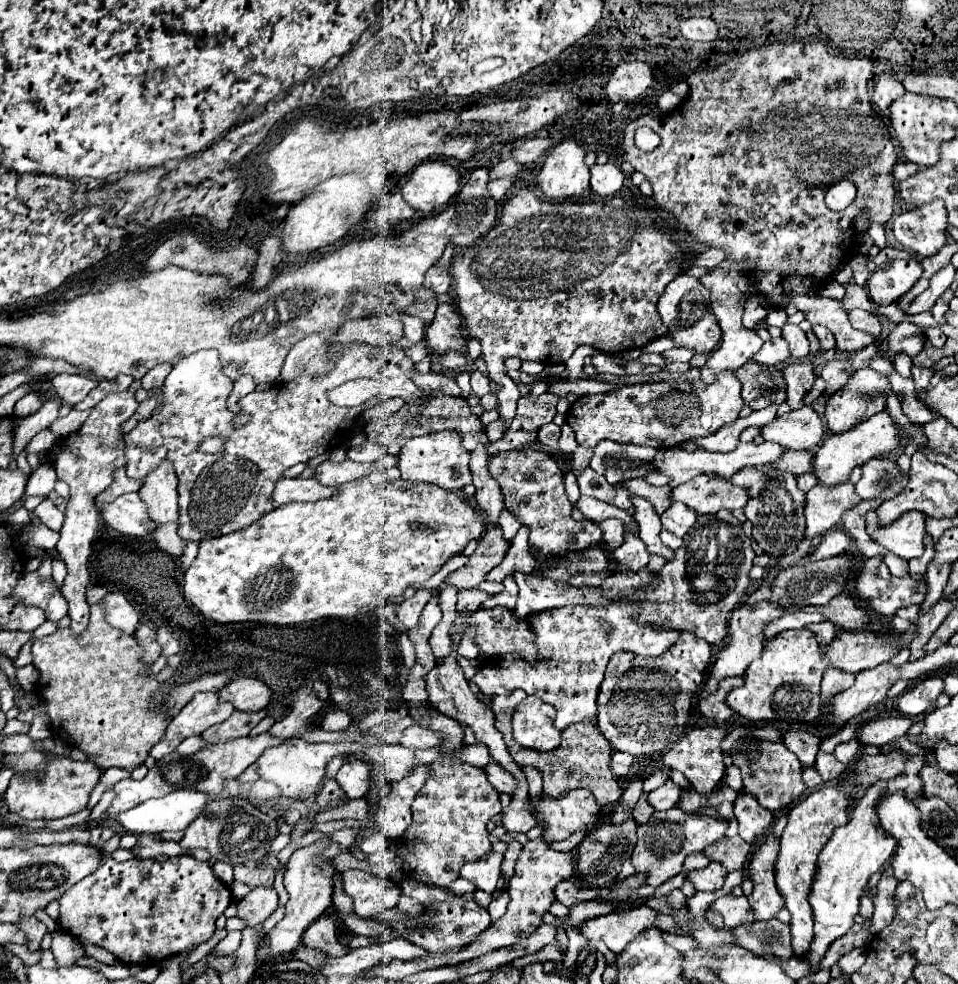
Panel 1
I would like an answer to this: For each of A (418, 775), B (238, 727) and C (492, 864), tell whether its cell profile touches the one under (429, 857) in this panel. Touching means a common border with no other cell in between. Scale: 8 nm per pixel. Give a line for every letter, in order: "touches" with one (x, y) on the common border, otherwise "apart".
A: touches (412, 800)
B: apart
C: touches (472, 862)

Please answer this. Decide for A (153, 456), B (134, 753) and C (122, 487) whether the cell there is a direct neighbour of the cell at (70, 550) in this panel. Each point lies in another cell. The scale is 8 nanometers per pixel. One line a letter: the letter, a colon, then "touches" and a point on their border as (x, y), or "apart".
A: touches (125, 455)
B: touches (87, 625)
C: touches (110, 482)

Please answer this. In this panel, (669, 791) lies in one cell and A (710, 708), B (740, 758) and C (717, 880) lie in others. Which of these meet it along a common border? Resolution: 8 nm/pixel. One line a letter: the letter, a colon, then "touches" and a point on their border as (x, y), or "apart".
A: apart
B: apart
C: apart

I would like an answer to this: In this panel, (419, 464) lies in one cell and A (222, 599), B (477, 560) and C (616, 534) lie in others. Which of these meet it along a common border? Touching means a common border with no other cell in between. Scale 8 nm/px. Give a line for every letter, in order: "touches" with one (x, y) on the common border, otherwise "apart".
A: touches (435, 485)
B: apart
C: apart

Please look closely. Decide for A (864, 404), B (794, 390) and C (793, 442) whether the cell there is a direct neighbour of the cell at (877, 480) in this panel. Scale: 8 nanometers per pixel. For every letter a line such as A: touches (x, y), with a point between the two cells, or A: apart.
A: apart
B: apart
C: apart

